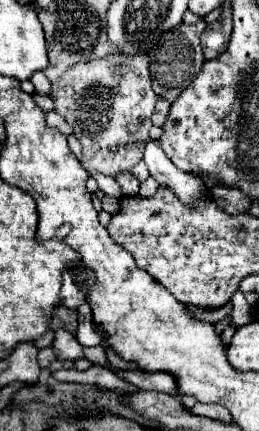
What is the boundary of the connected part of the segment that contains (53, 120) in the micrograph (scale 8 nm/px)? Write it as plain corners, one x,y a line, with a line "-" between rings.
54,110
46,114
46,124
48,124
50,128
60,130
60,132
62,132
62,134
66,134
66,136
70,136
70,134
72,134
72,128
70,128
70,126
62,120
62,116
58,116

